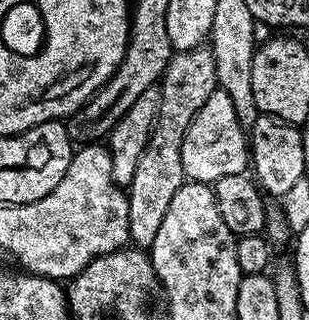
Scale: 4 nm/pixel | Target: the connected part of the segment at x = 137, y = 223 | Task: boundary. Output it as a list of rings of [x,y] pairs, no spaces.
[[[207,47],[190,49],[184,53],[176,52],[164,71],[163,79],[157,86],[159,110],[155,116],[155,126],[145,147],[145,155],[141,155],[137,171],[133,171],[131,184],[125,189],[129,203],[130,244],[134,248],[150,250],[153,239],[157,239],[157,231],[165,219],[169,203],[185,180],[181,163],[181,143],[185,139],[185,131],[189,131],[193,115],[201,111],[205,99],[213,95],[218,84],[215,60]]]

